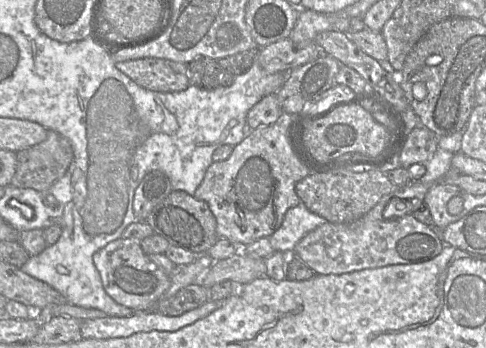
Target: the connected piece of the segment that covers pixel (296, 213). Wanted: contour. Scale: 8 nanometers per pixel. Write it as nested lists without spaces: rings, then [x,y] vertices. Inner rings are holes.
[[[302,202],[285,213],[281,226],[269,237],[274,251],[292,254],[296,244],[309,232],[328,222],[325,218],[311,212]]]

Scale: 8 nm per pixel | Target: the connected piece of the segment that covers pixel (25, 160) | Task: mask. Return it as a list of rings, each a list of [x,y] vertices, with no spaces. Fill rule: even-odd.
[[[48,131],[43,142],[16,155],[16,172],[10,185],[36,191],[48,190],[66,173],[74,158],[71,142],[55,131]]]

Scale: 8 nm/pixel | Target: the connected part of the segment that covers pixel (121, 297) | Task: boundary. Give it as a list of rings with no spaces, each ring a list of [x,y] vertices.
[[[119,238],[111,241],[93,255],[105,292],[118,304],[133,311],[151,311],[171,285],[171,279],[143,251],[141,240]]]

